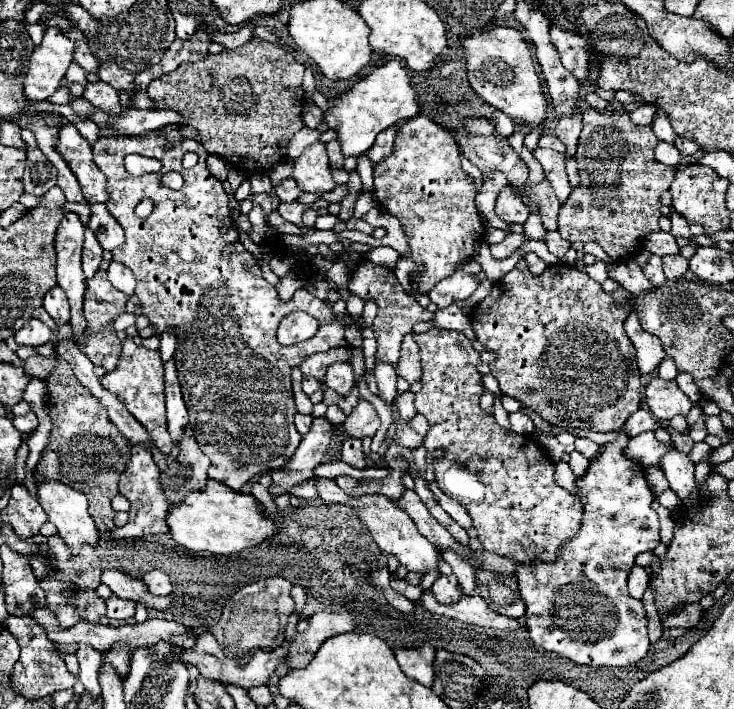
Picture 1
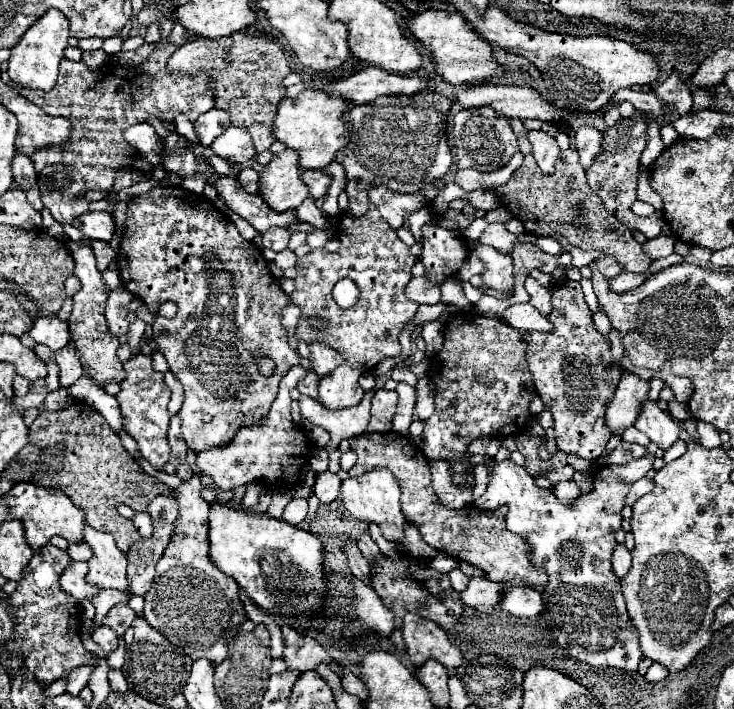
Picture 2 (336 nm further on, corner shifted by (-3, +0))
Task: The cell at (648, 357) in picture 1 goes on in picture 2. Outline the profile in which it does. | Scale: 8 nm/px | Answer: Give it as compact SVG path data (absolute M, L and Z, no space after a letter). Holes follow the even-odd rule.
M625 374L621 378L605 414L605 424L613 436L621 436L629 426L635 424L639 416L639 402L647 400L647 390L649 382L635 374Z

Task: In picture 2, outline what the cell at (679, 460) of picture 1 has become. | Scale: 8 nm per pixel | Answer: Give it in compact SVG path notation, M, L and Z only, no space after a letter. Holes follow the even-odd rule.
M645 400L641 404L635 428L649 436L649 440L663 450L667 450L679 438L679 426L675 424L675 420L651 400Z

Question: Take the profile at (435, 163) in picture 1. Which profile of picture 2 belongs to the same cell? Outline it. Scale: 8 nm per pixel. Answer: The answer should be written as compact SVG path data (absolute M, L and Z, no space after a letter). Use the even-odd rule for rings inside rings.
M423 226L423 254L425 278L441 286L449 276L455 276L467 258L463 238L445 228Z

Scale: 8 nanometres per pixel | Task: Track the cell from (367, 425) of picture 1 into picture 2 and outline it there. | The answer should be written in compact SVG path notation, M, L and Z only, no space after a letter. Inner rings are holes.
M379 388L371 400L371 420L367 432L389 432L397 408L397 392Z

